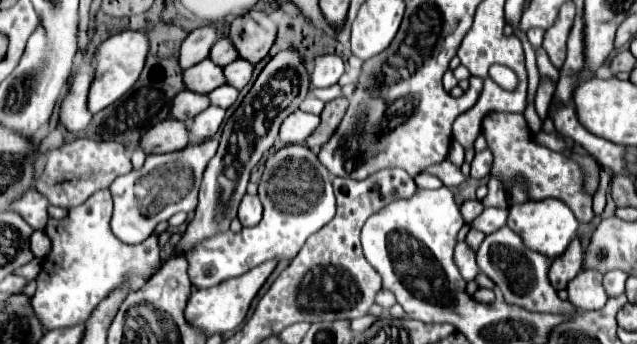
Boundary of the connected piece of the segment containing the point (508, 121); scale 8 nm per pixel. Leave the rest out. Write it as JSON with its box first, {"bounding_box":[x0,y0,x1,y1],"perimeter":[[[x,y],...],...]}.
{"bounding_box":[483,113,593,223],"perimeter":[[[499,113],[489,115],[483,119],[483,135],[487,139],[489,149],[493,151],[491,173],[501,177],[505,185],[515,175],[523,175],[527,181],[527,189],[529,189],[531,199],[555,197],[555,199],[565,201],[581,223],[589,223],[593,219],[591,199],[581,191],[583,175],[579,171],[579,165],[573,159],[563,157],[561,153],[549,151],[547,147],[541,147],[533,139],[529,139],[529,129],[527,129],[523,115],[499,115]]]}

